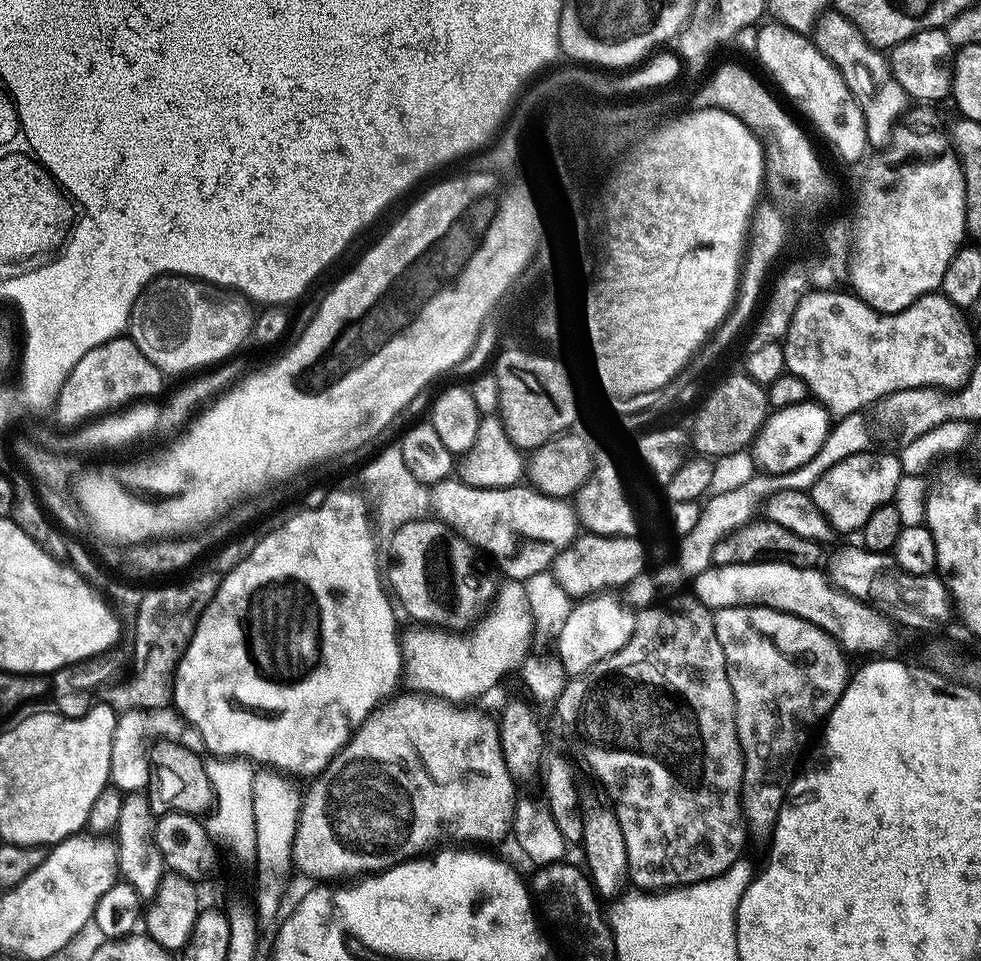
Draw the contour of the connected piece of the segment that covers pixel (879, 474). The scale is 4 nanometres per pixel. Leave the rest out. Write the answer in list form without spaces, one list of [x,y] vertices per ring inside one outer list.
[[[867,450],[856,453],[838,461],[834,466],[822,474],[816,484],[810,489],[812,501],[818,510],[832,523],[837,533],[859,533],[863,529],[866,518],[878,510],[878,506],[889,503],[893,499],[904,471],[900,465],[899,455],[888,452]]]

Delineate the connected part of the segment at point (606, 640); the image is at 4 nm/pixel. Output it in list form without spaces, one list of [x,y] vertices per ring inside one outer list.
[[[605,590],[595,596],[577,599],[571,605],[569,616],[562,623],[561,630],[554,641],[554,652],[560,655],[560,664],[568,671],[569,677],[580,676],[586,670],[602,662],[610,654],[622,650],[634,634],[637,613],[631,603],[619,600],[619,595]]]

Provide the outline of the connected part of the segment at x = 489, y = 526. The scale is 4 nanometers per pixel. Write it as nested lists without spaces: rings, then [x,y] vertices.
[[[449,478],[434,486],[434,512],[449,528],[453,528],[459,536],[470,541],[488,558],[496,552],[496,536],[500,534],[506,536],[506,524],[510,524],[510,530],[512,530],[512,524],[518,524],[514,528],[518,528],[520,532],[530,532],[528,522],[534,520],[530,518],[530,512],[548,516],[548,518],[536,518],[536,520],[548,522],[542,526],[544,530],[542,538],[550,544],[530,544],[526,546],[526,550],[522,550],[520,556],[506,558],[504,562],[494,562],[495,567],[507,579],[521,582],[540,573],[547,573],[552,567],[553,560],[556,559],[554,550],[558,550],[558,546],[562,546],[566,540],[575,540],[578,535],[577,516],[570,516],[570,510],[566,510],[566,506],[560,506],[560,500],[554,504],[554,496],[552,496],[552,502],[548,502],[548,497],[538,498],[538,491],[530,494],[530,486],[475,488],[459,478]]]

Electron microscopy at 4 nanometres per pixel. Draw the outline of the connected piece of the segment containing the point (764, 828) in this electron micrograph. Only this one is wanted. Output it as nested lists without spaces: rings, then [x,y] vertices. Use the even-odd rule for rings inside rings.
[[[717,608],[714,615],[716,617],[718,642],[722,642],[722,650],[728,659],[730,679],[732,689],[734,690],[734,698],[736,699],[736,725],[738,726],[738,736],[742,746],[742,754],[744,755],[744,818],[746,827],[753,837],[764,836],[764,838],[768,838],[771,837],[772,830],[776,826],[776,819],[780,813],[780,808],[784,805],[785,799],[790,792],[790,785],[797,775],[796,763],[799,762],[800,751],[803,750],[804,743],[808,740],[808,731],[816,723],[819,725],[821,722],[827,721],[829,714],[832,713],[832,707],[840,700],[844,687],[849,682],[849,657],[844,649],[831,636],[827,636],[818,626],[814,626],[797,616],[791,616],[788,612],[779,612],[773,608]]]

